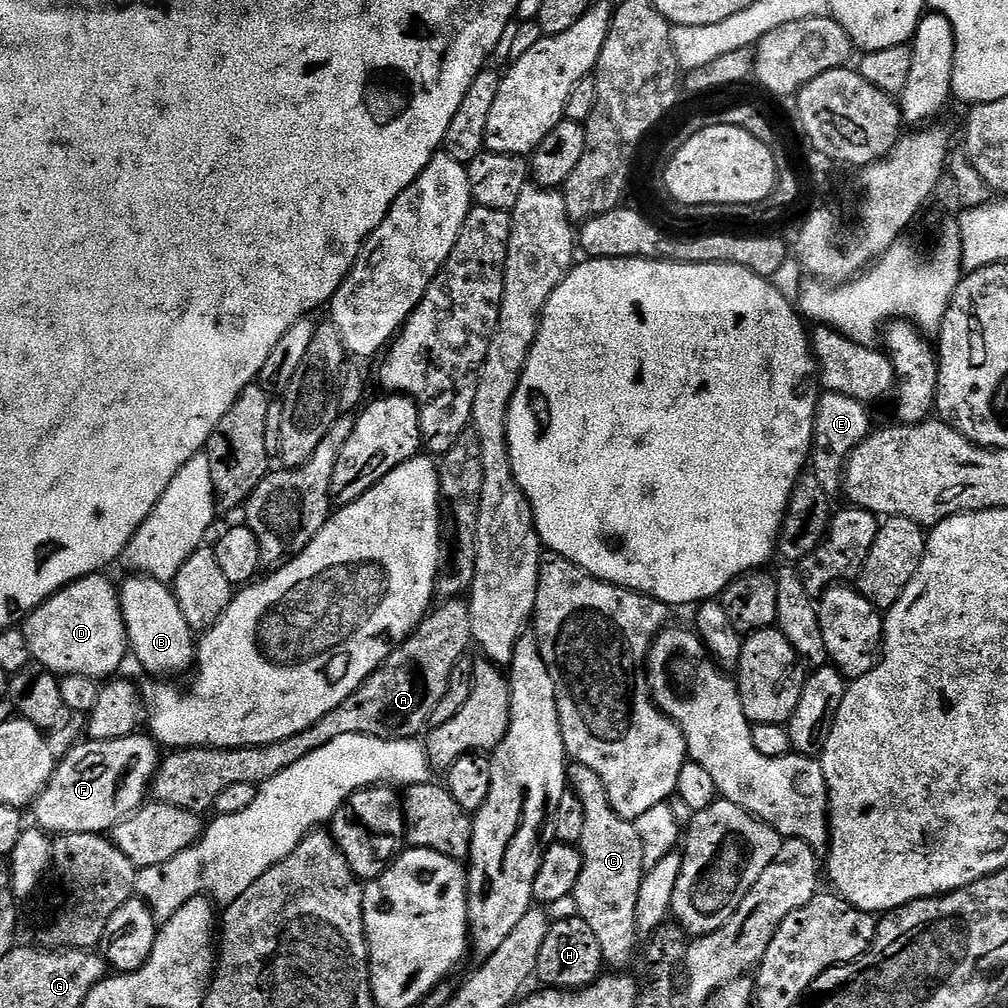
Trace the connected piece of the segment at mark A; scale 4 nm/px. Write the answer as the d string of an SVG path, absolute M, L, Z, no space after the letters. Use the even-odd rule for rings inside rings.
M450 598L441 604L444 605L440 609L437 607L424 617L424 621L404 643L393 647L392 653L381 664L380 671L358 686L358 690L354 690L346 702L334 706L326 718L318 718L314 726L302 730L302 734L294 734L294 738L266 746L169 751L156 770L151 795L161 804L204 814L206 810L214 809L215 800L230 786L243 783L259 786L270 782L274 774L282 774L282 770L294 766L294 762L306 758L306 754L322 750L326 742L334 742L334 738L342 734L366 734L387 740L419 737L419 732L423 733L429 727L434 706L438 706L448 692L454 666L458 666L462 657L469 655L474 644L471 603L464 598Z

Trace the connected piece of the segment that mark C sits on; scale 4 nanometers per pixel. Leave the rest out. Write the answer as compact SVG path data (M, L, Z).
M573 763L568 769L568 778L571 791L581 800L585 811L582 836L578 843L580 873L571 894L571 899L576 900L574 912L584 919L590 930L594 930L594 938L598 938L598 946L602 946L605 965L624 964L631 958L632 951L634 956L638 948L636 907L642 871L645 869L643 842L635 823L619 816L614 806L610 806L606 786L602 786L602 778L598 778L594 770Z

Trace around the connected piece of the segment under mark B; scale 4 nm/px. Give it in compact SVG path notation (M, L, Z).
M139 574L129 575L129 580L119 585L122 618L128 631L128 647L131 655L148 672L153 672L156 678L172 678L175 672L184 672L196 663L197 637L194 635L190 622L182 615L182 610L176 601L175 591L163 580L153 580L151 576Z

